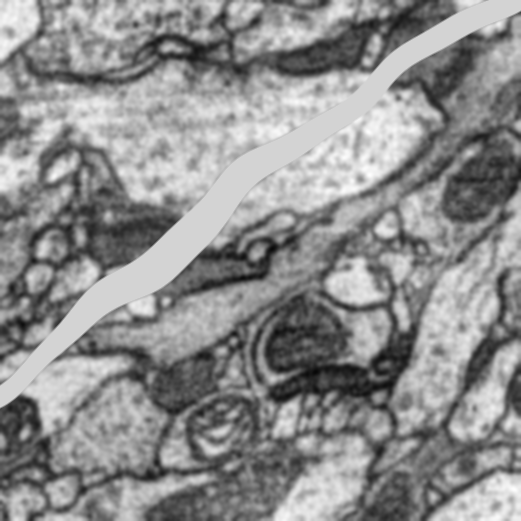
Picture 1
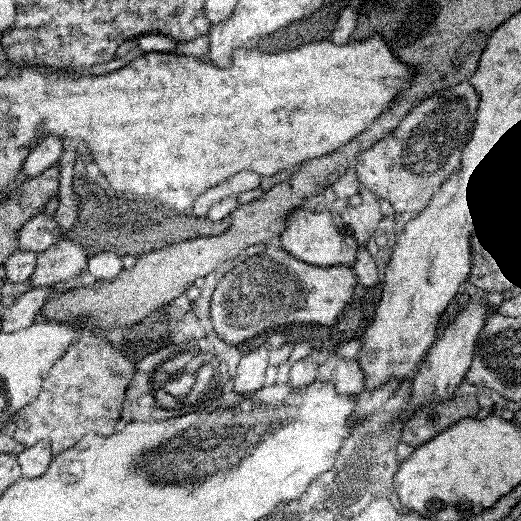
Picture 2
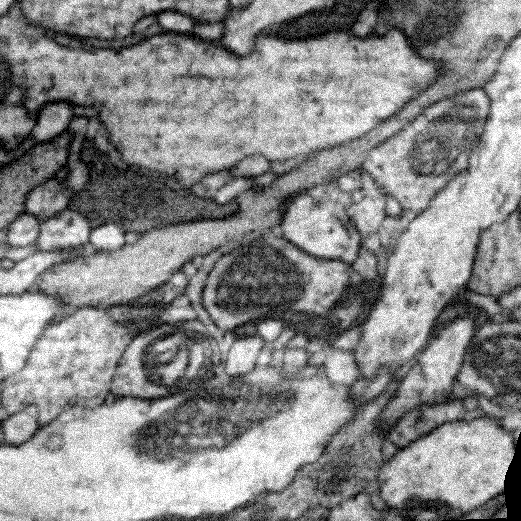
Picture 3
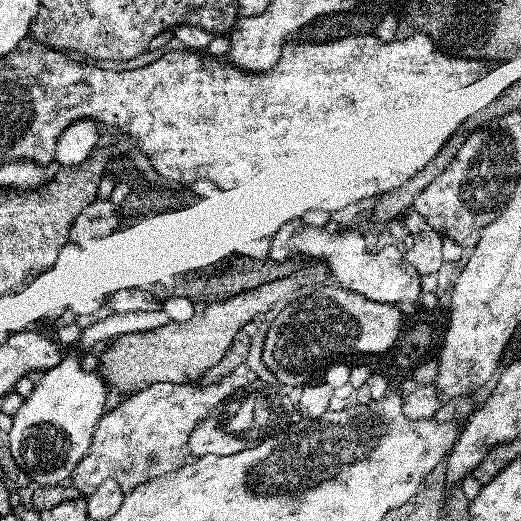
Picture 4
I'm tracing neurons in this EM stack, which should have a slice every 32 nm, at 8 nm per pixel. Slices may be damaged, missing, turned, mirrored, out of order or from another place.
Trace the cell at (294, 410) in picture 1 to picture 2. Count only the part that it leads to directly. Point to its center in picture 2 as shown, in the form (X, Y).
(249, 378)

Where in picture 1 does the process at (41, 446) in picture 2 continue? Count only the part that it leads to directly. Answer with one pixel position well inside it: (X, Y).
(62, 491)

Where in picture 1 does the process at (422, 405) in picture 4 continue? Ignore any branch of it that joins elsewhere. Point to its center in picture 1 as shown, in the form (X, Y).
(377, 422)

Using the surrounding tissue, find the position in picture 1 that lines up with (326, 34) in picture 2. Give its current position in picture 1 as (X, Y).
(355, 57)

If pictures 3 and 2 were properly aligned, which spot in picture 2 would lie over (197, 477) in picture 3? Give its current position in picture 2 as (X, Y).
(216, 496)

